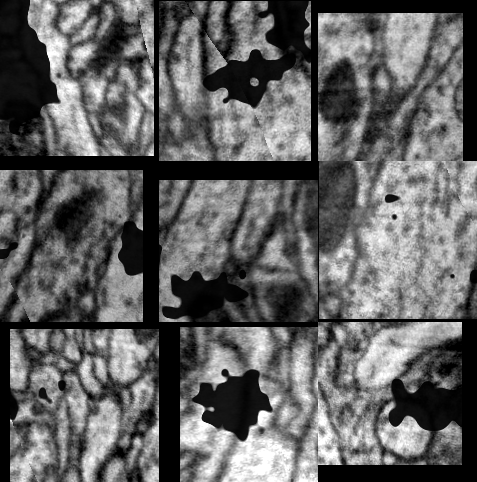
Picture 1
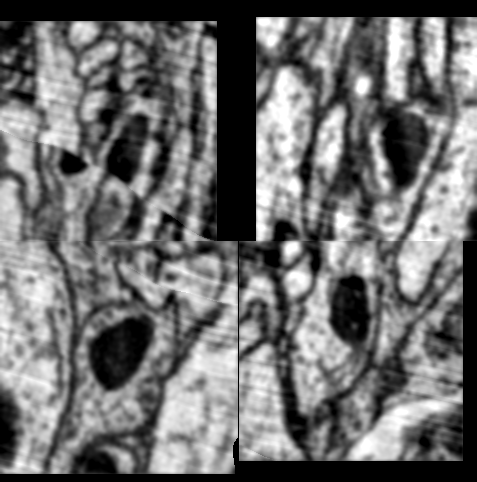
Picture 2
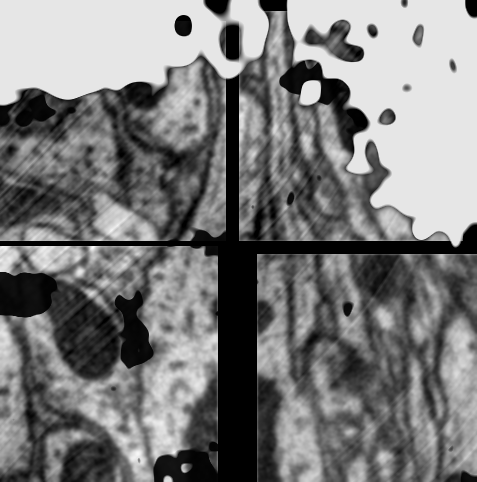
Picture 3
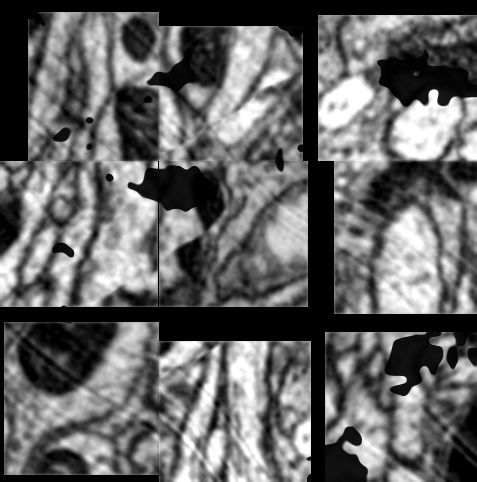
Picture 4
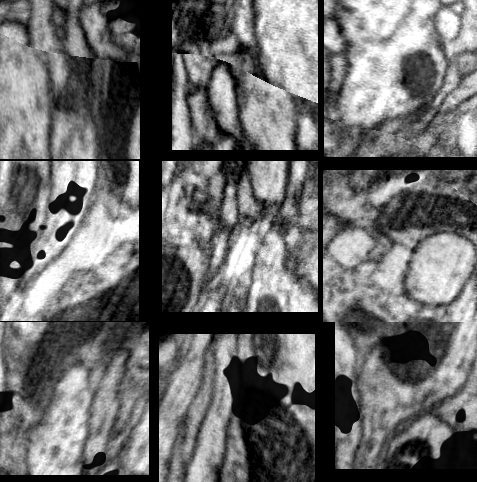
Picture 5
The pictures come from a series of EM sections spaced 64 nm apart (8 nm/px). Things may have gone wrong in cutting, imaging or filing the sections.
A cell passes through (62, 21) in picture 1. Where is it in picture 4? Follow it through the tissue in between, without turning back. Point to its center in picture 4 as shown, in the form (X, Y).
(465, 370)

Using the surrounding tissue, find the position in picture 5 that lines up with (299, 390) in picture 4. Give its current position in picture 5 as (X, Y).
(334, 210)

